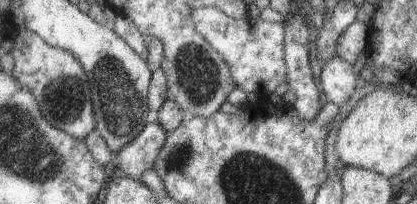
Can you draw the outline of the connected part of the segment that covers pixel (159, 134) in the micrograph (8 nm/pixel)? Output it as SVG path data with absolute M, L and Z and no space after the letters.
M155 118L133 143L122 152L115 153L113 168L118 173L140 179L145 171L156 169L169 136L170 131Z

